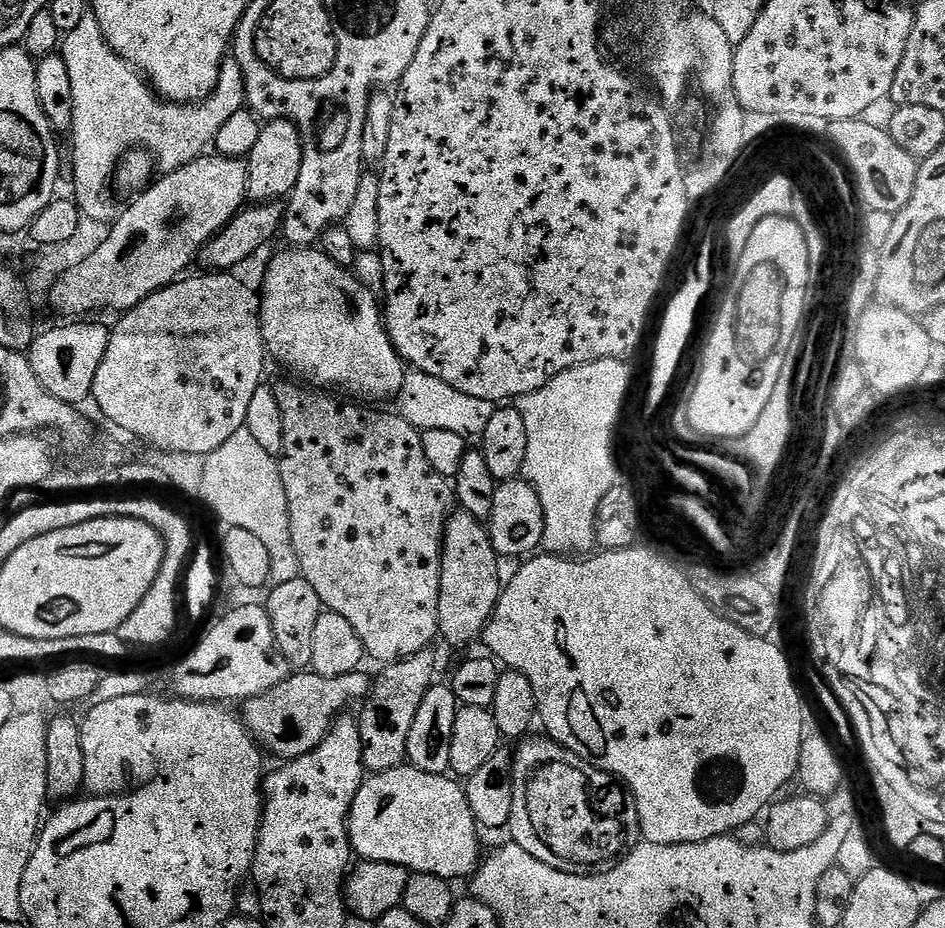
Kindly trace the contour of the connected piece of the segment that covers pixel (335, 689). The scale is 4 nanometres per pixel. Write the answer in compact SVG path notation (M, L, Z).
M300 670L297 674L289 675L274 690L263 692L253 700L243 701L242 719L248 725L248 729L267 748L272 748L273 752L285 761L297 760L299 756L304 756L308 752L313 752L319 748L320 743L327 738L336 724L339 713L347 706L351 700L356 700L359 696L367 697L370 692L370 680L364 674L353 674L351 676L320 676L315 670Z

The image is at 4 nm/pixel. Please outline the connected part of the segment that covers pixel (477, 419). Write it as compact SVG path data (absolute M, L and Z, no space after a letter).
M412 370L404 379L404 389L398 397L399 411L404 419L421 430L448 430L454 431L465 438L483 437L485 430L490 426L492 415L496 413L497 405L490 400L474 398L470 394L460 392L454 386L431 376L426 372Z

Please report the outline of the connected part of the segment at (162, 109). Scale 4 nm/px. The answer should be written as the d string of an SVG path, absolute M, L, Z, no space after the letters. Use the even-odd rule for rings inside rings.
M99 19L83 20L75 30L67 33L62 40L62 55L70 70L70 84L74 86L74 118L71 133L76 134L76 169L72 176L76 179L74 200L85 217L100 220L108 212L112 196L108 193L108 183L113 183L121 160L133 150L147 150L164 167L164 170L181 168L192 160L205 155L215 141L218 130L226 126L231 116L245 107L245 76L240 61L229 58L220 67L220 81L212 95L191 104L173 104L161 98L155 87L142 75L131 60L125 60L112 47L105 36L105 27Z

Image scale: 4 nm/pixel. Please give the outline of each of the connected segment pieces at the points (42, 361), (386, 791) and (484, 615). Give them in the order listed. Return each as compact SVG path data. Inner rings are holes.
M64 322L61 328L41 331L30 349L32 369L38 374L42 386L50 394L68 404L79 405L79 400L88 400L92 394L94 378L108 350L109 329L88 322Z
M411 766L391 768L369 775L354 798L352 815L348 817L353 853L364 862L397 864L407 868L409 873L425 872L431 876L441 876L449 882L457 882L463 876L471 877L482 863L480 836L476 833L478 817L473 801L468 801L468 796L459 783L463 784L451 775L423 772L421 768Z
M456 510L448 517L441 564L440 636L452 644L479 641L500 604L502 560L496 554L489 529L468 511Z

